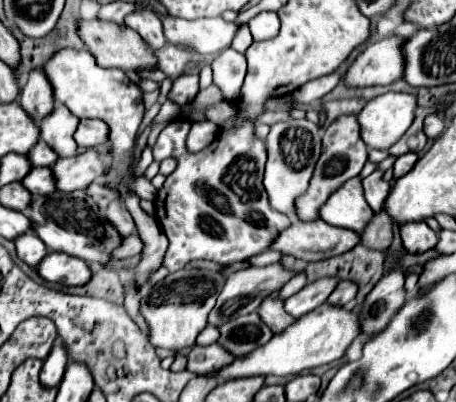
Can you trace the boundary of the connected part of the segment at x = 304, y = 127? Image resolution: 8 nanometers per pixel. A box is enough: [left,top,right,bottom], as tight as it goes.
[263,119,321,215]

